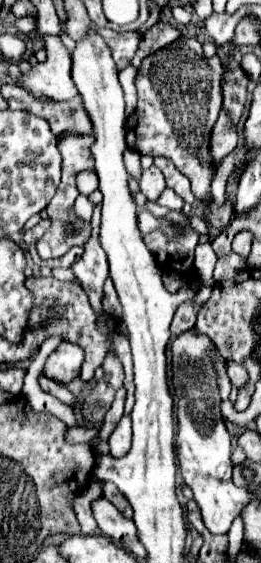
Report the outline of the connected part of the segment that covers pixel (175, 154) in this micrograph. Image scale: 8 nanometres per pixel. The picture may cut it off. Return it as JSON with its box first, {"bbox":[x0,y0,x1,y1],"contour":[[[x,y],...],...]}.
{"bbox":[125,38,233,230],"contour":[[[177,38],[159,52],[147,56],[135,76],[139,102],[135,112],[127,118],[125,138],[127,146],[139,154],[153,158],[165,156],[173,160],[177,170],[191,180],[191,190],[199,202],[205,204],[207,222],[225,230],[233,218],[233,200],[227,198],[223,206],[213,204],[211,180],[215,162],[211,158],[211,130],[221,112],[221,74],[223,64],[219,56],[205,58],[201,44],[195,38]]]}

